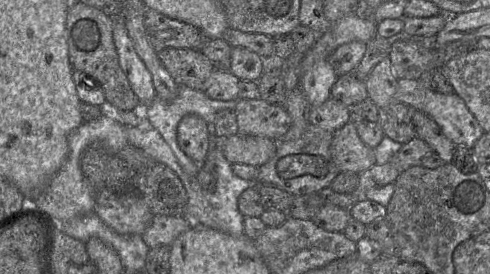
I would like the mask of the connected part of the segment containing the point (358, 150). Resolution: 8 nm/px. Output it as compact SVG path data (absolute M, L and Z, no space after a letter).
M355 121L334 132L330 153L341 172L362 173L376 164L375 150L361 140Z

